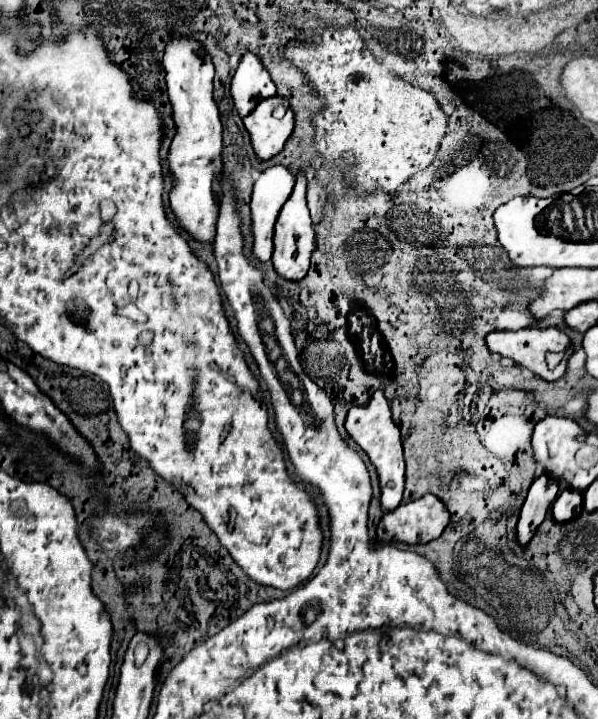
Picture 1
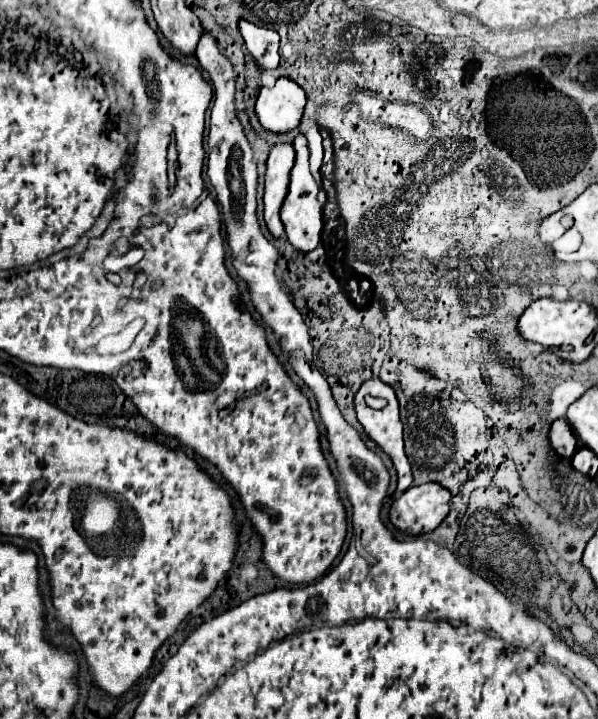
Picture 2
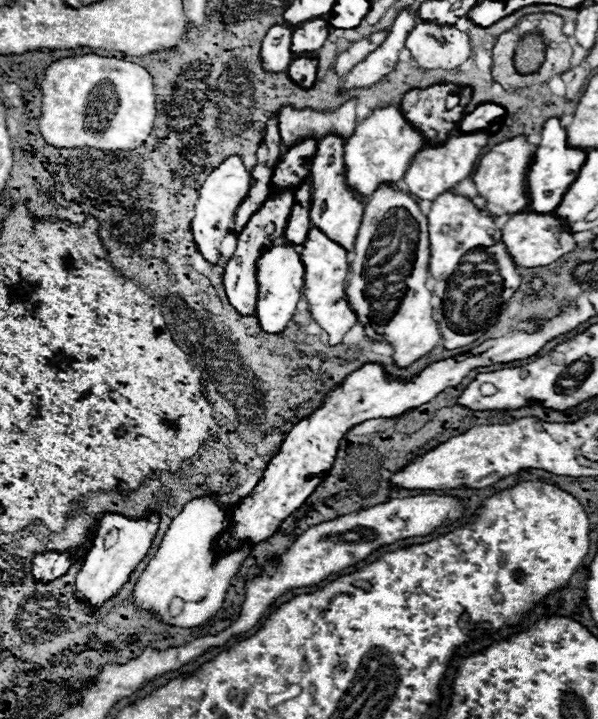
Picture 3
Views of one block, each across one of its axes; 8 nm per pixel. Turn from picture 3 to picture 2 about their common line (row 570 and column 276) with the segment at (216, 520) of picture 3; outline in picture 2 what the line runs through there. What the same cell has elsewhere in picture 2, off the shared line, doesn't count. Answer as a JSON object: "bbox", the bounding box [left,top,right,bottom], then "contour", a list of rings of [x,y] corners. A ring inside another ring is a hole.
{"bbox":[264,144,294,238],"contour":[[[276,144],[268,156],[266,188],[264,188],[264,220],[268,224],[268,230],[276,238],[284,234],[284,226],[280,220],[280,206],[288,192],[292,166],[294,166],[294,146]]]}

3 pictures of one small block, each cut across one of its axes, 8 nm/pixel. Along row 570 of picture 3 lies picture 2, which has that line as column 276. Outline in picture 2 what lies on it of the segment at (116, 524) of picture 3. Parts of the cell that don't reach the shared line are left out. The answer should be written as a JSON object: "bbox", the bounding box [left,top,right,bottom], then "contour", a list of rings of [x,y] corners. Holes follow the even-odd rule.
{"bbox":[256,78,304,132],"contour":[[[278,78],[272,88],[260,88],[256,116],[266,130],[288,132],[300,124],[304,106],[304,90],[290,78]]]}

